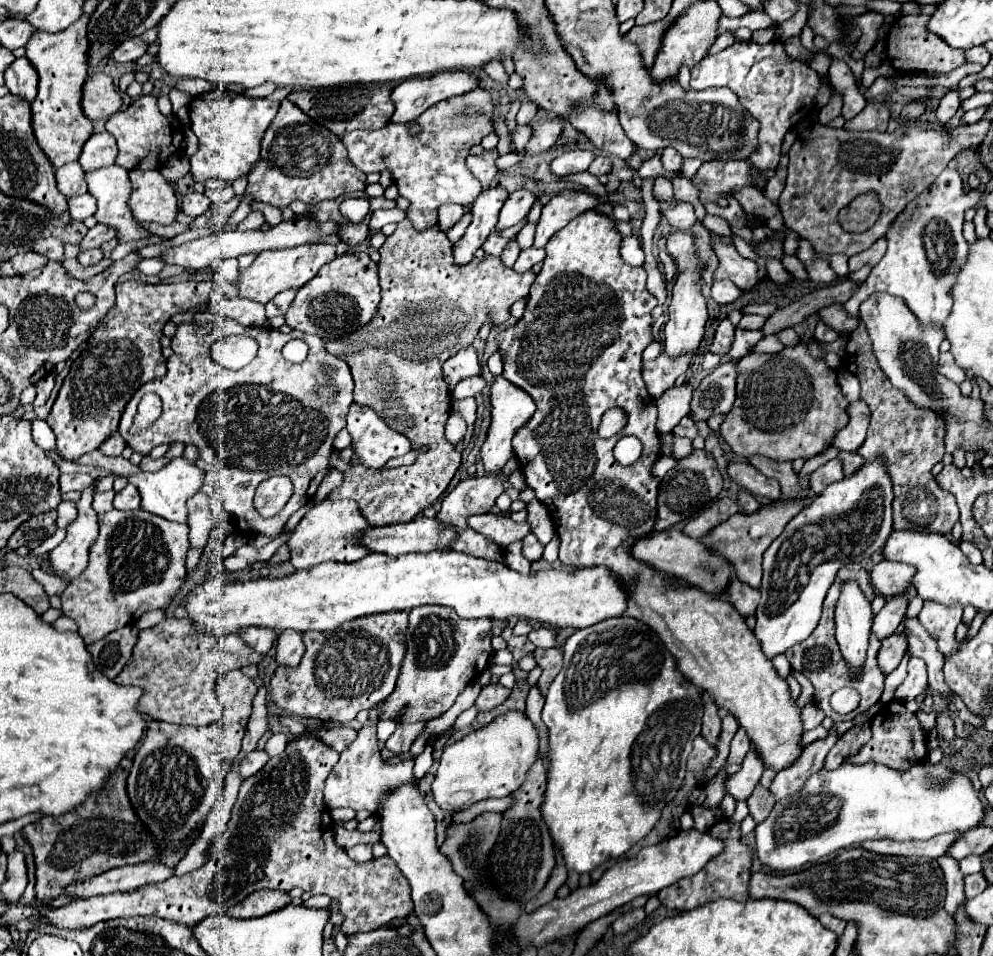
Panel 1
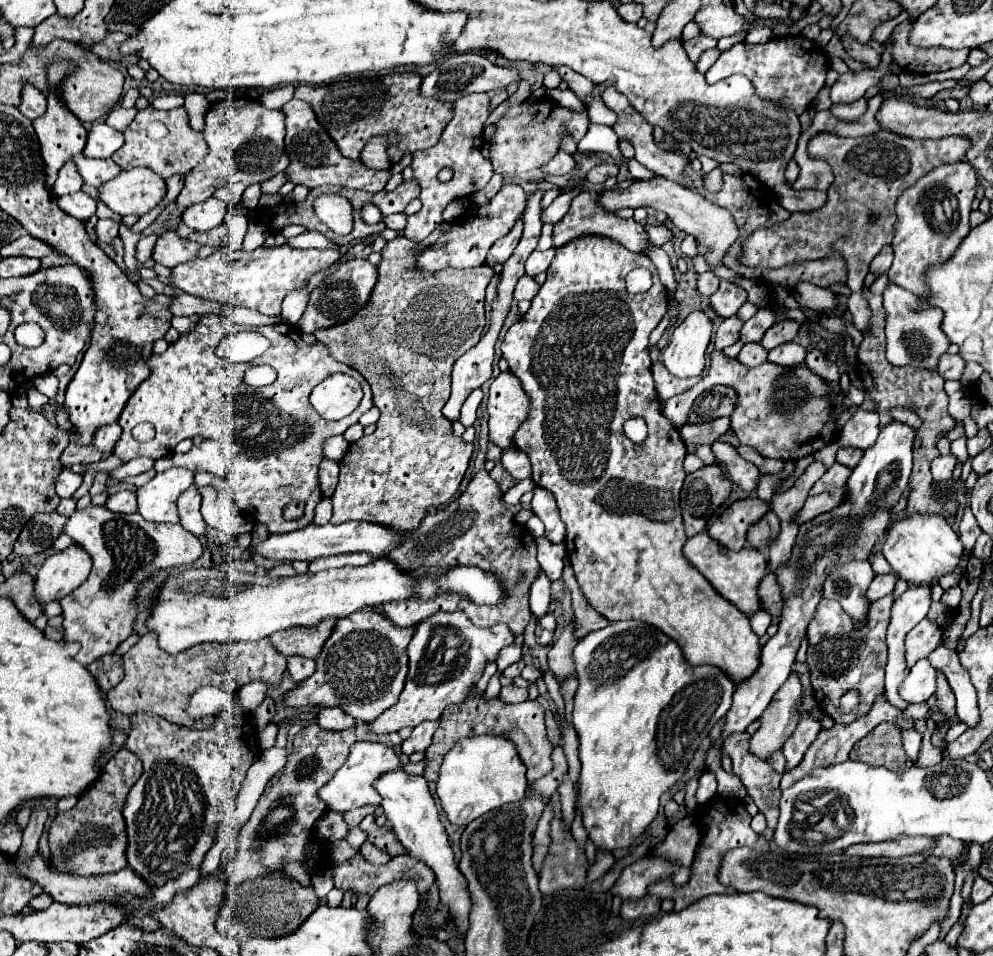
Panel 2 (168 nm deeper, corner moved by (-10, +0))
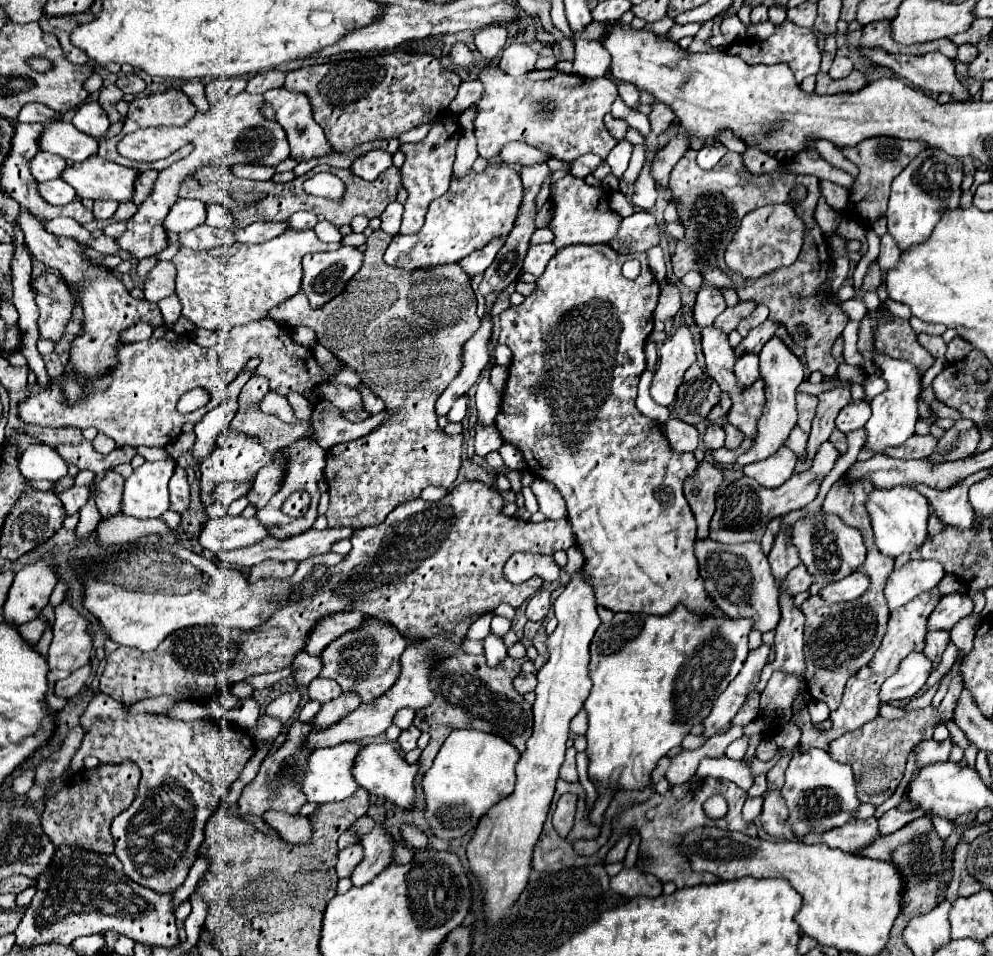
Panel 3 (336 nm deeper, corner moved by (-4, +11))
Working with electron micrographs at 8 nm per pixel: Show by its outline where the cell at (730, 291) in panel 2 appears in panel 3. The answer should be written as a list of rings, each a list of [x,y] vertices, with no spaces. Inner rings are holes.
[[[704,286],[700,288],[694,304],[694,322],[704,328],[712,326],[716,316],[726,308],[726,302],[722,300],[722,290],[720,288],[710,288]]]

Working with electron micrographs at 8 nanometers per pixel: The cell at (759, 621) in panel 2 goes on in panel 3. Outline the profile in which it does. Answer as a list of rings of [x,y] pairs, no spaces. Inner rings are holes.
[[[684,604],[666,616],[648,614],[614,614],[610,622],[600,624],[592,640],[590,678],[592,692],[584,702],[588,712],[588,756],[590,780],[600,784],[600,790],[610,782],[618,788],[644,788],[656,762],[666,756],[694,724],[700,724],[712,710],[714,700],[738,676],[748,656],[750,620],[730,620],[714,614],[694,614]]]

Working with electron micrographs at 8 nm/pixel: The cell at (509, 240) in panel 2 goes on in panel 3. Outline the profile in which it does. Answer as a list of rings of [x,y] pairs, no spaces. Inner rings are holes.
[[[506,238],[494,240],[494,244],[488,244],[486,248],[480,248],[480,250],[476,250],[476,252],[472,252],[470,256],[462,258],[462,260],[458,262],[458,266],[460,266],[460,268],[466,272],[466,276],[470,276],[470,278],[474,278],[476,274],[484,274],[486,268],[488,268],[488,266],[492,264],[492,260],[496,258],[498,250],[504,246],[504,240],[506,240]]]

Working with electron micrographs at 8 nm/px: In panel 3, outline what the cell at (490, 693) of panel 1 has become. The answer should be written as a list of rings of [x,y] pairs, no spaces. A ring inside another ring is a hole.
[[[520,674],[520,676],[514,680],[514,688],[516,688],[520,694],[532,692],[532,690],[536,688],[536,674]]]

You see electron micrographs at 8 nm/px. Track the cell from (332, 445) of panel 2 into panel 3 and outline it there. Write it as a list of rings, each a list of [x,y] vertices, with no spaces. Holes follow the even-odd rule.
[[[268,392],[266,396],[264,396],[264,400],[262,400],[262,412],[266,412],[266,414],[274,414],[274,416],[278,416],[280,420],[286,420],[286,422],[294,422],[296,418],[294,418],[294,410],[292,410],[292,406],[288,404],[288,400],[286,400],[286,396],[282,396],[282,394],[278,394],[278,392]]]

